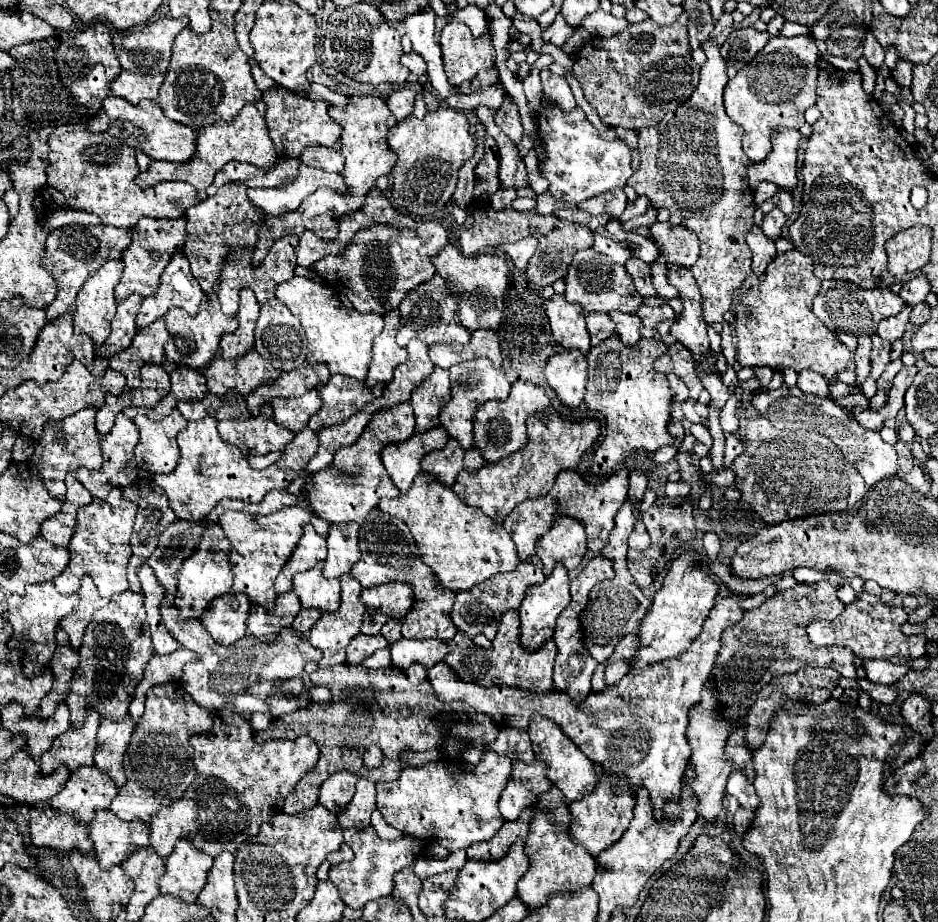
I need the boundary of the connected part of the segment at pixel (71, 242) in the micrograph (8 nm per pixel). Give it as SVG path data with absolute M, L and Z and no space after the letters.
M68 225L62 229L56 229L48 235L44 245L44 255L40 255L40 263L44 269L52 273L52 277L58 281L58 293L52 305L46 309L48 321L56 319L58 315L72 313L74 311L74 299L80 291L84 279L96 269L100 269L100 263L106 259L120 257L124 247L128 247L128 231L108 227L108 225L96 225L96 227L82 227L82 225Z

